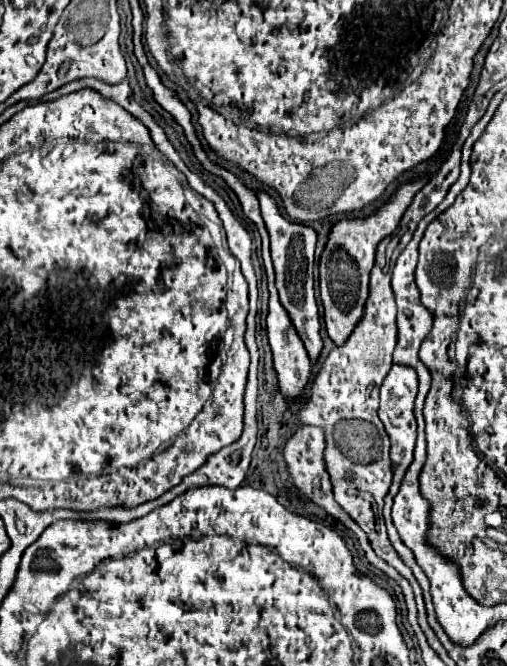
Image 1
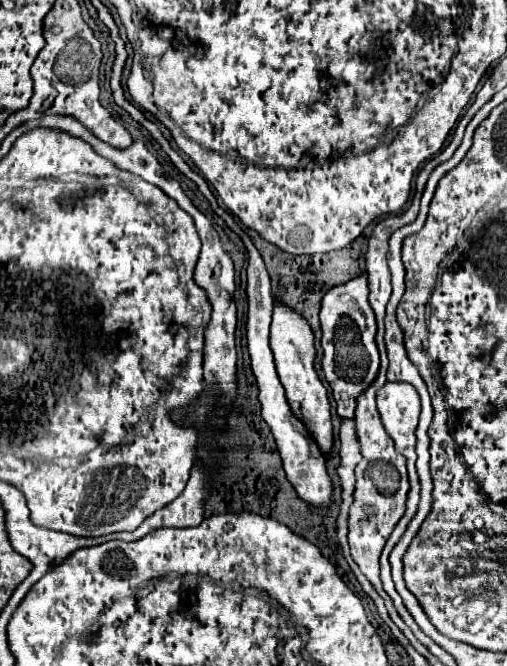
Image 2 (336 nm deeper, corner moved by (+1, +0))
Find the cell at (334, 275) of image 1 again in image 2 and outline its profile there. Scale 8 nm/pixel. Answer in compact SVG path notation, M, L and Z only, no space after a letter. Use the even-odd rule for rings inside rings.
M365 273L357 275L357 279L349 279L349 283L331 287L331 291L325 293L323 303L321 303L321 329L323 329L321 345L323 345L323 353L325 353L323 355L323 373L325 373L327 383L333 389L333 397L337 401L337 413L339 413L339 417L353 419L357 395L369 387L369 383L377 377L377 371L379 371L379 351L375 345L377 325L375 325L375 313L367 301L367 275Z

